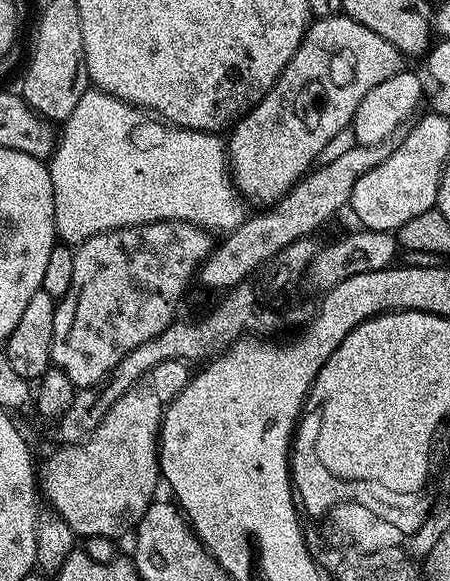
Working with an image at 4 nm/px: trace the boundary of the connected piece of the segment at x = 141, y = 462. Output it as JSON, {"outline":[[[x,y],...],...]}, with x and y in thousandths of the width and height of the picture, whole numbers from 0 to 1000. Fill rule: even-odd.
{"outline":[[[369,621],[349,625],[349,632],[331,632],[251,701],[224,721],[216,742],[196,759],[182,759],[169,766],[142,764],[98,800],[82,821],[82,833],[100,857],[102,867],[153,900],[169,926],[242,924],[267,928],[293,916],[309,895],[322,886],[336,864],[347,861],[344,840],[358,835],[353,812],[353,762],[362,735],[362,711],[380,699],[380,688],[413,666],[420,654],[418,623]]]}

